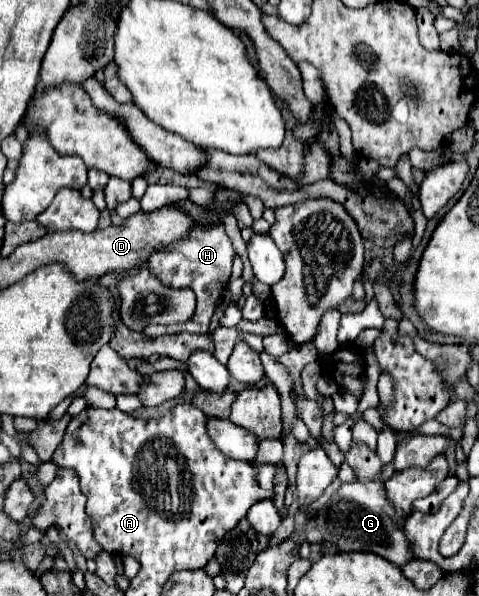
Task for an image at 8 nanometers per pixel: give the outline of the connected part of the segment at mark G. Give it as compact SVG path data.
M380 482L342 484L330 502L316 514L316 528L324 542L334 544L342 552L374 552L396 566L404 566L414 560L410 542L404 536L404 518L396 516L394 506L386 498L386 488Z

